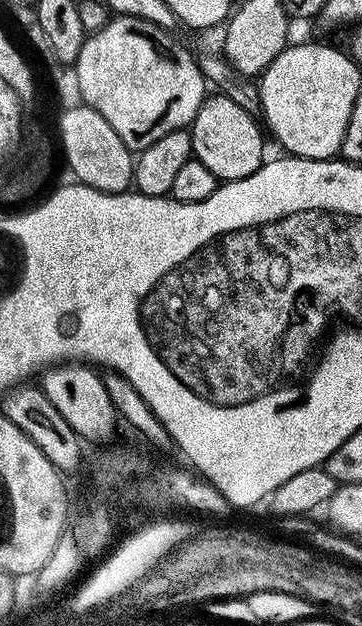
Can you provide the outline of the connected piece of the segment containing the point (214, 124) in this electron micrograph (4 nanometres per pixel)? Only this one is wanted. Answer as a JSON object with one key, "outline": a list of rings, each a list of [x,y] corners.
{"outline":[[[223,94],[215,95],[209,95],[205,99],[200,105],[198,114],[192,119],[190,125],[192,155],[202,162],[202,166],[206,166],[206,170],[210,170],[216,176],[217,181],[241,180],[254,174],[260,165],[265,163],[265,133],[257,119],[246,110],[242,110],[238,102]]]}

